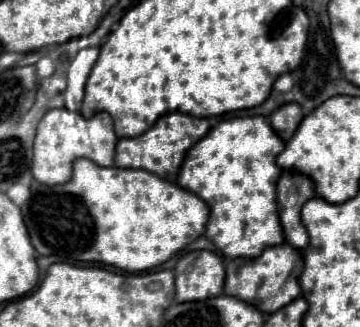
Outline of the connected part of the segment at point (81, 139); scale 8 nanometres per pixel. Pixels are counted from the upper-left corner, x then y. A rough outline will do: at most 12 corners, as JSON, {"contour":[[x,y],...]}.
{"contour":[[49,110],[37,126],[33,178],[65,184],[77,158],[113,166],[113,118]]}

